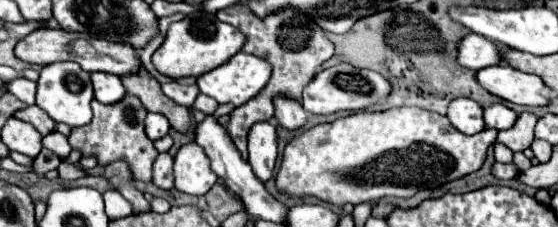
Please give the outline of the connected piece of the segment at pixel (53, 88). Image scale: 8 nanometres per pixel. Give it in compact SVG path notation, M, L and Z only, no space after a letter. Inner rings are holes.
M58 61L58 63L50 63L42 67L38 89L36 89L36 105L42 107L54 121L62 121L70 127L80 127L90 123L92 99L94 99L94 91L90 83L90 73L80 69L80 65L76 65L74 61Z

